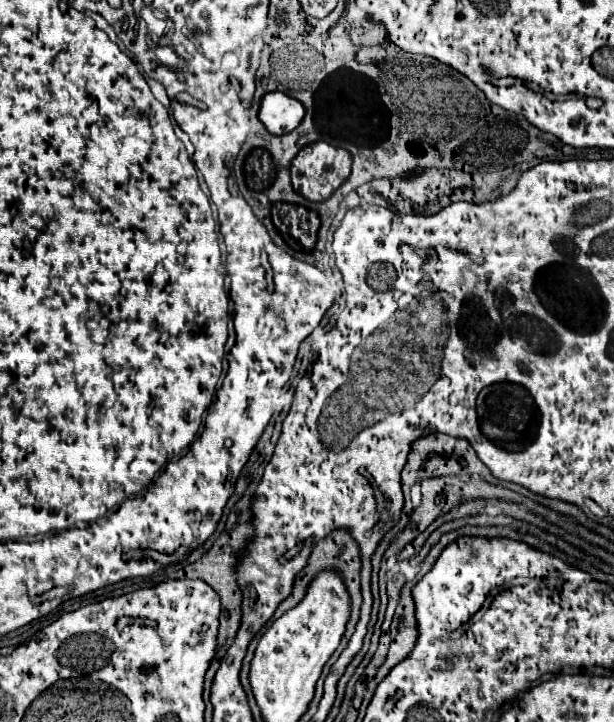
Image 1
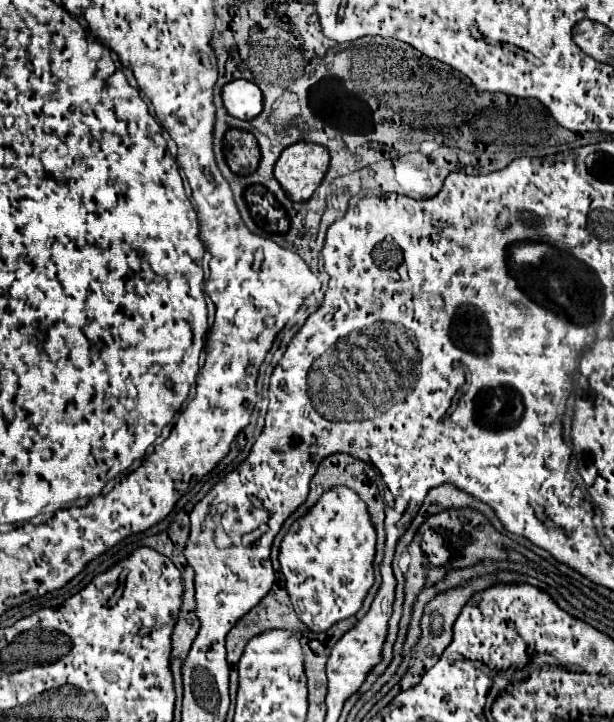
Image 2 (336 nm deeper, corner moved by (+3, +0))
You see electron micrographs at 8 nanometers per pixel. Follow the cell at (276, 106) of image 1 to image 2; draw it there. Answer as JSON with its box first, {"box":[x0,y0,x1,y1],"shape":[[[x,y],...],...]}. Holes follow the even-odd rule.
{"box":[222,79,262,119],"shape":[[[234,79],[222,87],[222,103],[232,117],[254,119],[262,111],[262,91],[246,79]]]}

